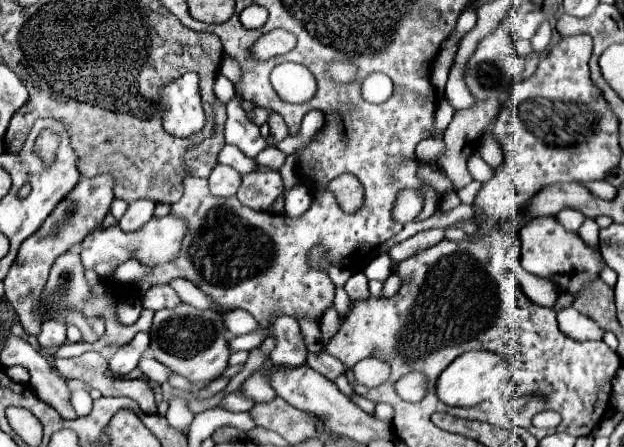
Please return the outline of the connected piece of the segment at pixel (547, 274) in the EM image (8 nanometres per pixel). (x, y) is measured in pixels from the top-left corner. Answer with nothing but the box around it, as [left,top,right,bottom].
[520,217,606,311]

